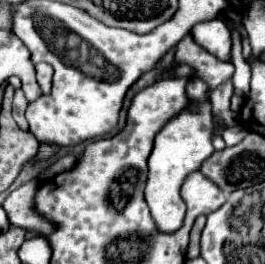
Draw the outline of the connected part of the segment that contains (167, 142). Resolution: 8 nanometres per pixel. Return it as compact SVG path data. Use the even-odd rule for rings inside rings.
M191 79L187 83L187 95L193 105L183 113L175 115L165 123L165 127L157 133L153 151L149 155L149 179L145 187L145 199L151 209L151 215L157 227L163 233L177 231L185 217L185 201L181 199L181 185L185 177L193 171L199 171L203 161L211 157L213 149L213 119L211 119L211 101L209 101L209 85L203 79Z

